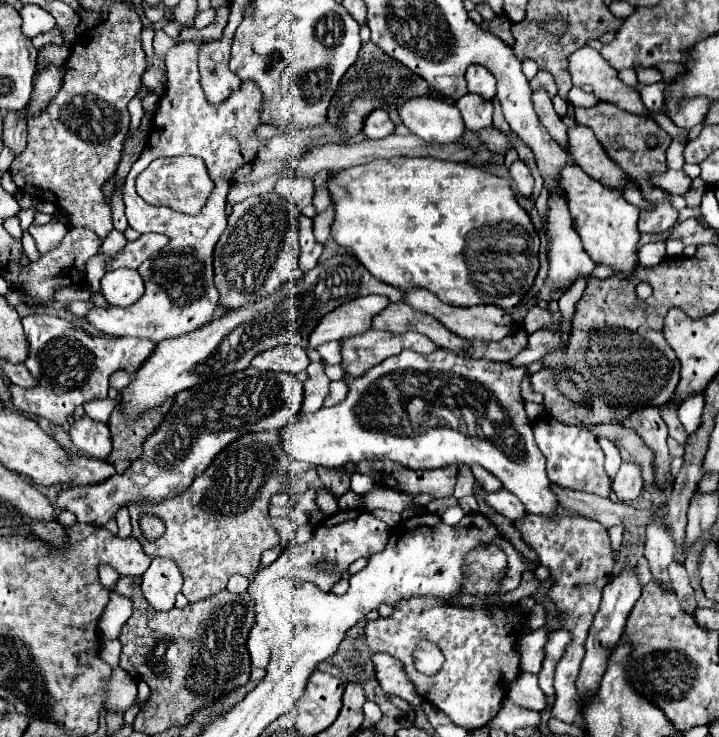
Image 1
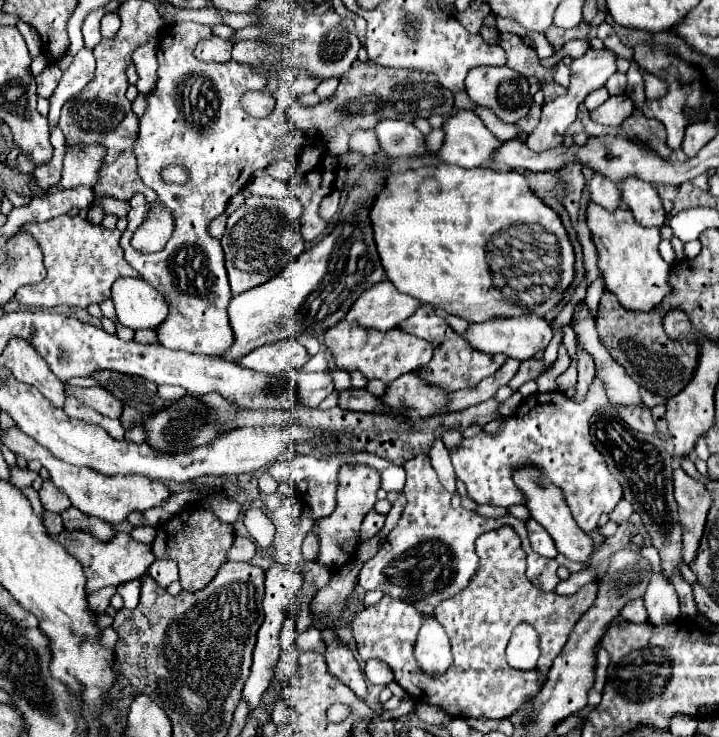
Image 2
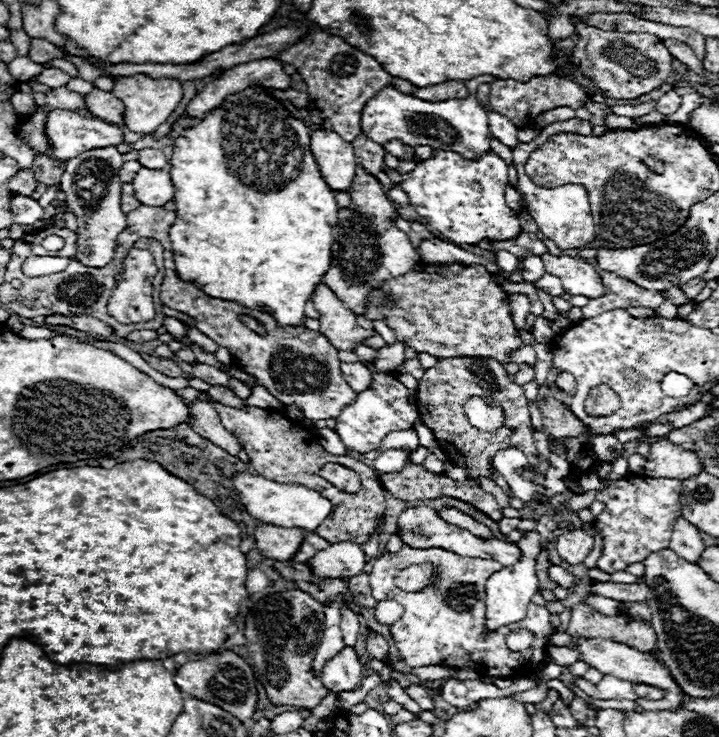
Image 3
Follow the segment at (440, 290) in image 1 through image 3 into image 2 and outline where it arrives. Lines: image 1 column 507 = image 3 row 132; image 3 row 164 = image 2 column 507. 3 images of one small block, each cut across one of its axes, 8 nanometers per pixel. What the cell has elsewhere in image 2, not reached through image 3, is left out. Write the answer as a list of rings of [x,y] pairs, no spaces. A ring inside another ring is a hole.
[[[440,164],[436,168],[432,166],[422,166],[416,170],[406,170],[406,172],[392,172],[388,176],[388,184],[386,188],[376,196],[374,206],[372,206],[372,224],[374,224],[374,236],[376,236],[376,246],[378,246],[378,254],[382,260],[382,266],[386,270],[388,280],[404,294],[418,298],[424,304],[432,304],[440,310],[446,310],[446,314],[452,316],[460,316],[468,322],[486,322],[492,318],[518,318],[524,314],[536,314],[536,316],[544,316],[546,312],[554,310],[558,306],[558,302],[562,300],[564,290],[572,284],[574,280],[574,248],[572,242],[568,238],[566,228],[562,226],[560,216],[546,206],[528,186],[528,180],[514,172],[496,172],[496,170],[488,170],[488,168],[476,168],[476,170],[466,170],[462,166],[456,164]]]

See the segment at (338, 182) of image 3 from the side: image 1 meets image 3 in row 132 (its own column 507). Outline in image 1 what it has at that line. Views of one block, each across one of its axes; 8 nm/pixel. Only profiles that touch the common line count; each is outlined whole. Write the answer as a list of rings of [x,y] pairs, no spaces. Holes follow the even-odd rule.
[[[418,288],[416,292],[404,292],[404,302],[410,304],[416,310],[428,312],[432,314],[436,320],[440,320],[452,334],[462,336],[464,340],[482,340],[482,342],[500,342],[506,336],[514,336],[520,330],[520,324],[514,322],[514,318],[504,312],[498,306],[472,306],[472,308],[452,308],[440,300],[436,300],[436,296],[432,296],[430,292],[424,292],[422,288]]]

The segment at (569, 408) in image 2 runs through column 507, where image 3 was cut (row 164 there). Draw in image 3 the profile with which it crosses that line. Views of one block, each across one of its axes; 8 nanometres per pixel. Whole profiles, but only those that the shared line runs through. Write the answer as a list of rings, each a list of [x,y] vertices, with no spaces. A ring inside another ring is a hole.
[[[438,150],[434,158],[424,160],[416,166],[416,170],[404,174],[402,190],[408,194],[410,204],[414,210],[426,220],[426,224],[434,230],[438,230],[442,236],[446,236],[454,244],[478,244],[480,240],[510,240],[514,238],[522,228],[518,214],[512,212],[506,206],[504,200],[504,188],[508,186],[508,164],[494,152],[482,154],[478,160],[468,160],[460,156],[458,152]]]

